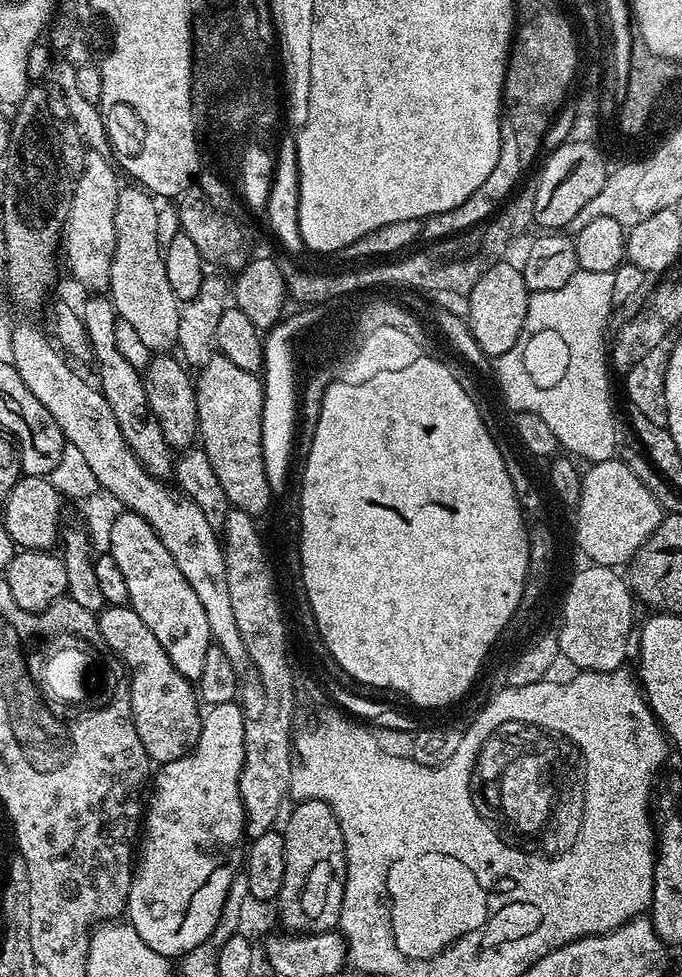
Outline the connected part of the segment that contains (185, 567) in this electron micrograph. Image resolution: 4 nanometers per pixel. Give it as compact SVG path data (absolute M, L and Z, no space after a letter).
M32 324L18 325L12 332L10 363L18 370L22 382L26 382L26 386L30 386L30 394L34 394L34 398L38 398L38 402L42 402L42 406L46 406L46 410L50 410L50 418L54 418L54 422L58 422L65 441L76 447L82 454L82 458L86 458L86 463L94 472L99 487L104 492L108 491L118 503L124 504L120 506L127 511L138 514L142 518L146 518L146 522L150 522L150 526L156 531L158 538L162 538L162 546L166 546L166 550L170 550L174 562L178 562L178 570L182 570L182 578L186 578L186 582L190 582L194 594L198 594L198 602L202 602L202 610L206 610L206 622L210 622L213 641L222 650L226 650L226 658L237 662L243 661L245 659L244 643L242 634L234 622L234 610L230 610L230 590L226 586L226 562L224 561L222 540L217 529L212 528L210 522L206 522L206 514L202 514L202 510L193 500L189 500L183 492L175 487L167 488L168 484L163 479L151 476L144 469L142 462L138 460L126 439L123 438L118 421L114 418L114 413L107 405L107 400L103 397L99 387L93 383L92 385L87 384L60 357L61 349L53 343L45 329L44 332Z

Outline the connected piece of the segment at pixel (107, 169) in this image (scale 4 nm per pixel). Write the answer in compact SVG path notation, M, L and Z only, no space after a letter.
M89 151L84 158L83 170L75 177L72 199L68 202L62 250L68 254L70 276L92 294L103 293L110 282L110 266L116 245L114 210L122 187L122 181L116 177L115 171L113 161L105 153Z

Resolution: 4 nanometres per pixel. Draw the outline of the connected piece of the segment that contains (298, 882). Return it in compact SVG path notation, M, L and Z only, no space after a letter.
M302 800L282 827L286 846L286 874L278 897L278 920L292 934L331 932L340 923L342 894L348 867L344 839L334 810L324 800Z

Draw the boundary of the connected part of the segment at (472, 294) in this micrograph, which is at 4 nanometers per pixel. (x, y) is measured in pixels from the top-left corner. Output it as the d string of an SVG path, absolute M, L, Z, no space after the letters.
M501 262L490 266L478 278L476 285L467 293L469 310L466 321L471 330L474 341L481 348L483 355L495 358L506 354L518 342L522 326L526 322L529 290L524 281L523 271L509 262Z

